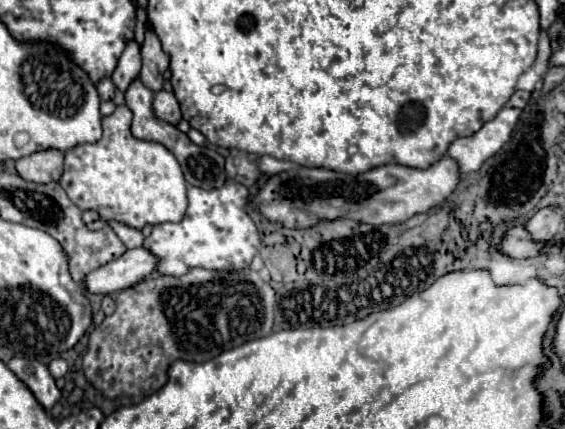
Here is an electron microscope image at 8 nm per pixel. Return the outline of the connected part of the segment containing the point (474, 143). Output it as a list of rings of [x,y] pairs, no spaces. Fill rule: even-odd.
[[[503,108],[471,138],[457,138],[455,142],[451,142],[451,146],[447,148],[447,156],[451,156],[459,164],[459,174],[479,170],[481,164],[491,158],[505,144],[505,140],[509,140],[519,116],[521,110]]]

